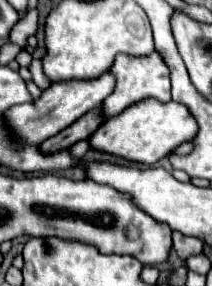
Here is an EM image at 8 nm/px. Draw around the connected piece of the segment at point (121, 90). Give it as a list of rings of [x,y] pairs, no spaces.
[[[152,53],[152,57],[128,57],[128,55],[120,55],[116,57],[114,65],[112,65],[112,73],[116,75],[116,87],[110,93],[110,97],[102,103],[104,115],[106,117],[114,117],[118,113],[122,113],[126,107],[130,107],[132,103],[146,99],[146,97],[156,97],[160,101],[170,101],[170,69],[166,65],[166,61],[160,57],[160,53]]]

